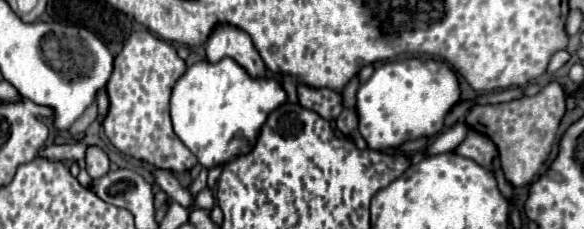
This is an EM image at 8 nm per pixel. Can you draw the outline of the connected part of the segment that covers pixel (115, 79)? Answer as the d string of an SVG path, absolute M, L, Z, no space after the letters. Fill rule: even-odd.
M138 30L132 32L122 52L114 58L114 69L106 84L110 108L104 126L110 126L110 142L122 154L148 162L160 170L172 170L174 174L184 174L198 162L174 134L168 114L172 84L184 74L184 70L186 64L178 58L174 46L156 38L148 30Z

